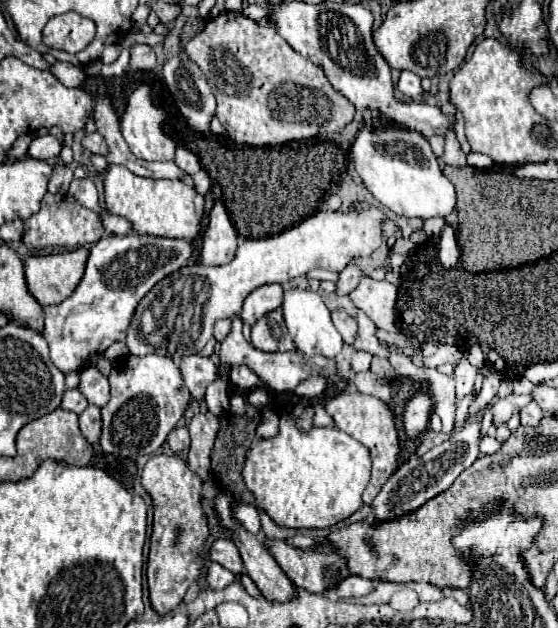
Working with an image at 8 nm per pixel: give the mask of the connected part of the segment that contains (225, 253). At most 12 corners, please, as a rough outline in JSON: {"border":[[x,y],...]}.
{"border":[[221,201],[209,213],[201,263],[235,257],[238,232]]}

